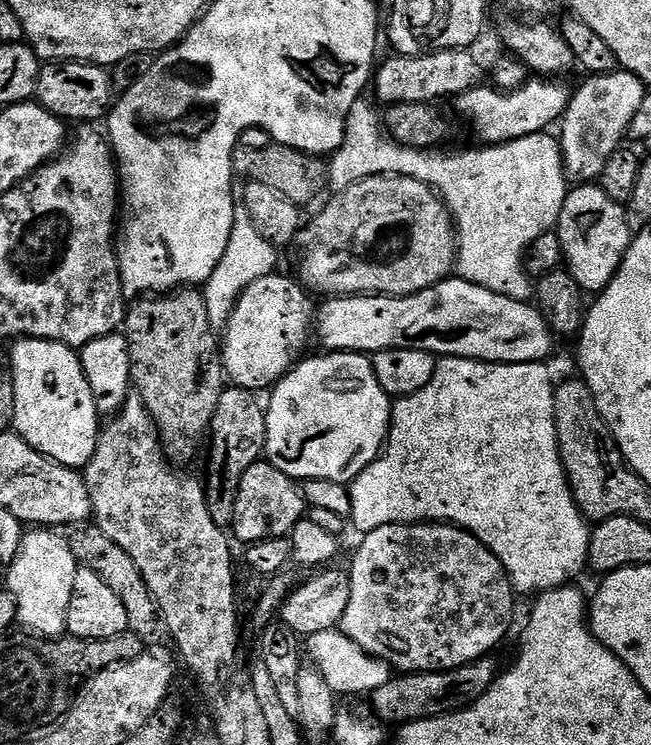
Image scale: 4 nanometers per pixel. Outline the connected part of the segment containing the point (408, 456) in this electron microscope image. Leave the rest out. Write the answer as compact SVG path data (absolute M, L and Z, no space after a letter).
M457 356L443 357L434 370L434 378L409 396L399 397L392 405L392 421L388 427L388 439L380 450L379 456L362 474L352 481L348 494L352 514L351 527L356 527L360 534L378 530L378 526L391 524L423 524L425 522L447 522L464 528L478 542L482 542L502 562L517 593L532 592L539 594L555 588L562 588L573 583L580 571L585 571L588 563L588 542L590 524L584 519L580 508L574 502L568 485L568 476L564 473L564 464L560 461L560 447L556 437L556 419L554 418L554 379L548 373L547 363L539 364L488 364L485 360L467 360Z

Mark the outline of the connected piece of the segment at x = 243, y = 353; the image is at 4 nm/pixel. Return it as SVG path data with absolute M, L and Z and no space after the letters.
M280 275L263 276L258 278L258 282L250 282L250 286L244 288L238 302L232 307L232 313L229 314L228 322L222 329L222 339L218 344L218 359L225 377L235 387L247 388L253 394L259 393L259 388L267 389L275 385L276 381L292 371L294 365L301 359L300 351L303 350L308 336L310 340L310 333L314 328L313 297L306 291L303 283L297 282L291 275L290 277Z

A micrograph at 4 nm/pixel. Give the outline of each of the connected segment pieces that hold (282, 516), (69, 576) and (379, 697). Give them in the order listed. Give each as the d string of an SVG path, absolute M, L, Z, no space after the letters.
M267 459L252 460L242 482L238 486L238 498L234 506L234 522L230 532L241 540L241 545L257 544L263 540L283 540L291 537L294 526L305 519L306 505L297 481L291 480Z
M56 530L25 531L20 537L20 552L6 568L6 591L16 604L15 623L36 638L63 637L68 626L66 613L78 565L69 541L59 534Z
M492 658L475 660L461 668L455 668L449 672L405 672L393 675L386 686L378 686L370 694L372 700L371 715L381 725L396 724L403 726L413 724L426 718L438 718L448 716L451 712L461 712L463 708L469 708L486 690L490 690L496 683L498 667Z

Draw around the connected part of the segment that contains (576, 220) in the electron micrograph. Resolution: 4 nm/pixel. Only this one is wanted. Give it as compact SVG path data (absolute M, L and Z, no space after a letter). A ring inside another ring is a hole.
M588 182L573 187L564 199L558 235L566 271L585 293L599 294L623 264L634 233L628 228L628 214L622 205L610 199L595 183Z

